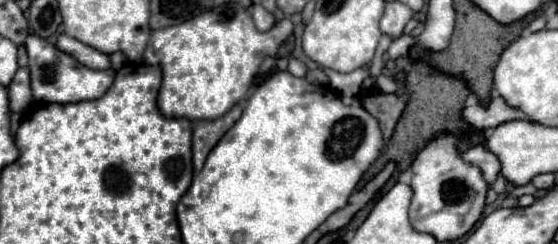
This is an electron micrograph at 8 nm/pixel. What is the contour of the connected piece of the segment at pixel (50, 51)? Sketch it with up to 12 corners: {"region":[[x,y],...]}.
{"region":[[27,38],[37,102],[95,100],[111,72],[79,64],[55,44]]}

